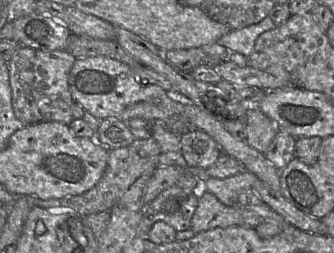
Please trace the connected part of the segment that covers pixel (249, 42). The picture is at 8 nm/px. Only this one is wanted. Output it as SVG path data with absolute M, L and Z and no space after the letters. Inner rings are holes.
M270 16L265 17L260 22L240 29L230 30L223 35L217 43L226 47L230 51L238 52L249 57L254 49L257 38L264 32L276 26Z

